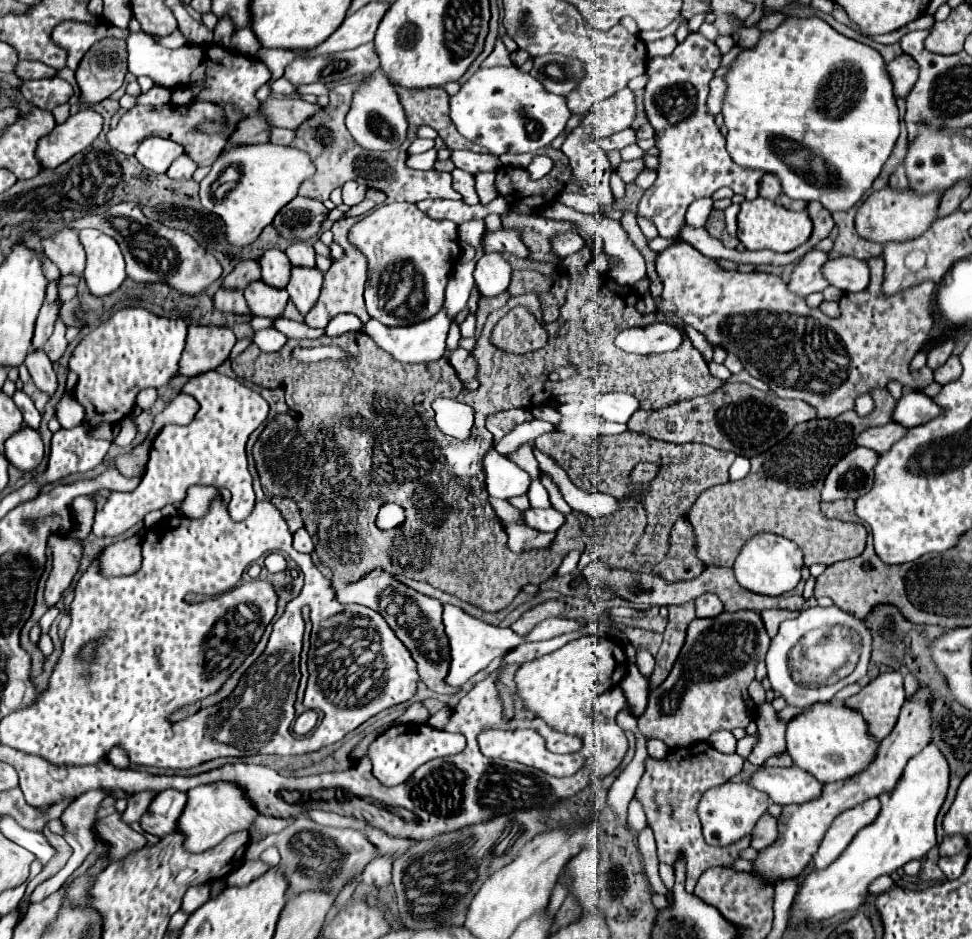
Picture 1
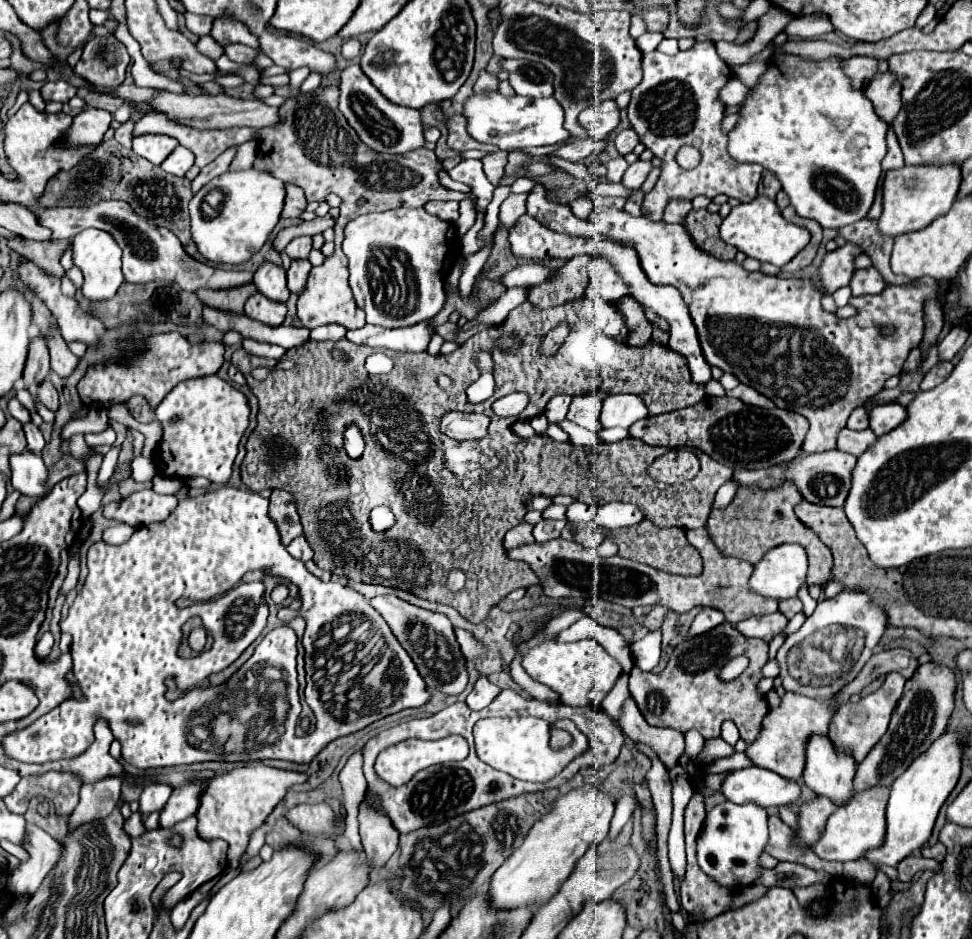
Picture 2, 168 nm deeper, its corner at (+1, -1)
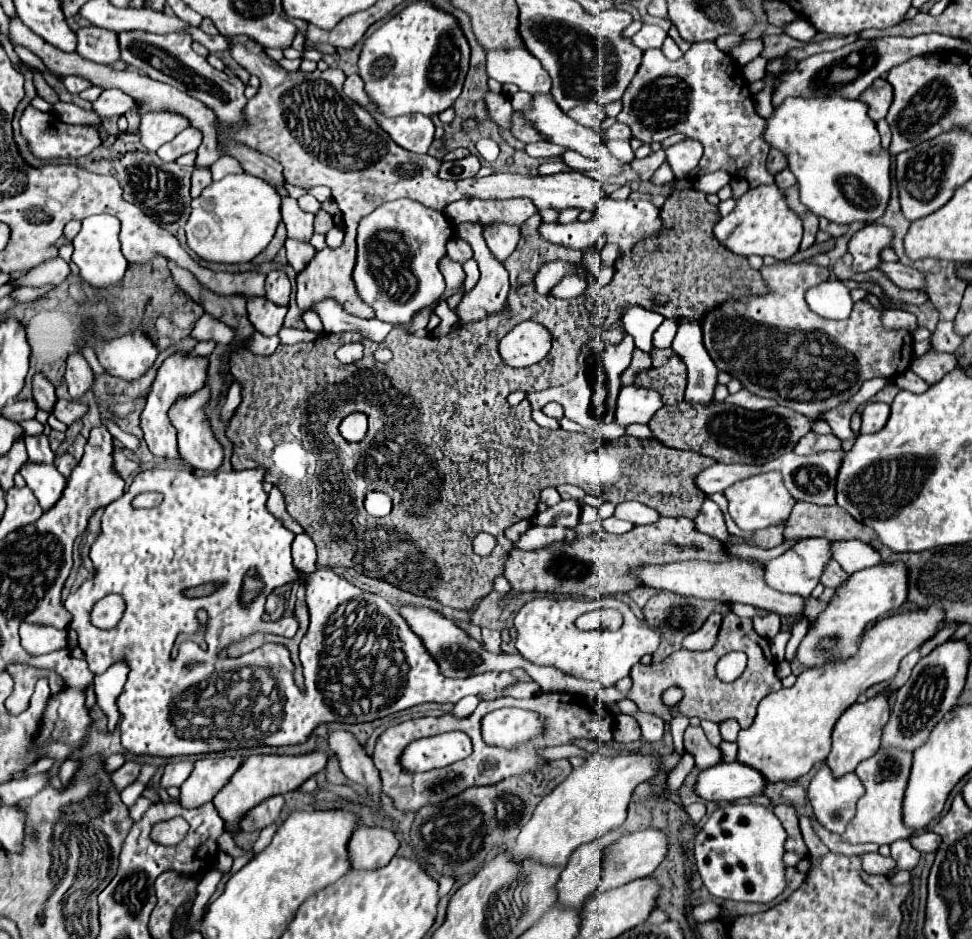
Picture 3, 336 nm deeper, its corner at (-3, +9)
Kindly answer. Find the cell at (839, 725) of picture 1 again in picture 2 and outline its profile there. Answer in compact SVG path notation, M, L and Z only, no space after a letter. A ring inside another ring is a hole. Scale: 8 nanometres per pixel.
M813 734L805 742L805 770L803 770L803 782L815 792L831 798L835 804L843 806L851 798L851 780L855 776L857 762L847 752L839 752L833 744L833 740L827 734Z

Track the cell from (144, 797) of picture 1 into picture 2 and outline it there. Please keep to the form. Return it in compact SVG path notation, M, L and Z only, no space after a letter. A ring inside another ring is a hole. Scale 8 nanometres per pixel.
M149 784L145 786L141 798L139 798L139 812L141 814L151 814L151 812L159 812L165 802L171 796L171 788L167 784Z

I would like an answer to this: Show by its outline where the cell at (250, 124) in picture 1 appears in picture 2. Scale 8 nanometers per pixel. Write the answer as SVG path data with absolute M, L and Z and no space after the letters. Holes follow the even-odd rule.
M233 146L233 148L227 148L223 154L219 154L211 164L207 164L201 174L193 180L193 192L197 192L201 186L205 186L209 180L213 180L215 176L219 176L221 172L227 172L229 170L229 164L233 162L233 158L237 156L237 150L239 146Z

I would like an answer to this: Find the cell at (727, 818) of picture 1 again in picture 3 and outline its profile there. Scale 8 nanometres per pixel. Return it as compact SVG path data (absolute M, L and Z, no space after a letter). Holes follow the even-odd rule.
M725 804L695 836L695 864L711 896L737 902L771 902L785 890L785 830L771 808L761 804Z

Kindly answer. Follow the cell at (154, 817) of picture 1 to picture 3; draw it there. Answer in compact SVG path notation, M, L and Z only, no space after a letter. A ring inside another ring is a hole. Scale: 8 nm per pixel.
M243 756L197 760L191 778L187 778L185 786L181 786L181 806L197 808L213 800L215 794L233 778L243 760Z

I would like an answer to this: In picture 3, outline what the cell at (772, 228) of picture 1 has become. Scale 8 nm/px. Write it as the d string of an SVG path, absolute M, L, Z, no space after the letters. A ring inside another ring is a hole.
M775 184L749 188L749 190L737 200L735 210L717 222L717 226L713 228L713 234L715 234L715 238L717 238L721 244L725 244L725 248L729 248L729 250L731 250L733 254L737 254L737 256L749 258L749 256L757 254L757 256L773 256L775 260L787 260L787 258L791 258L791 256L799 250L801 236L803 236L803 234L801 234L801 218L787 206L783 192L781 192Z

